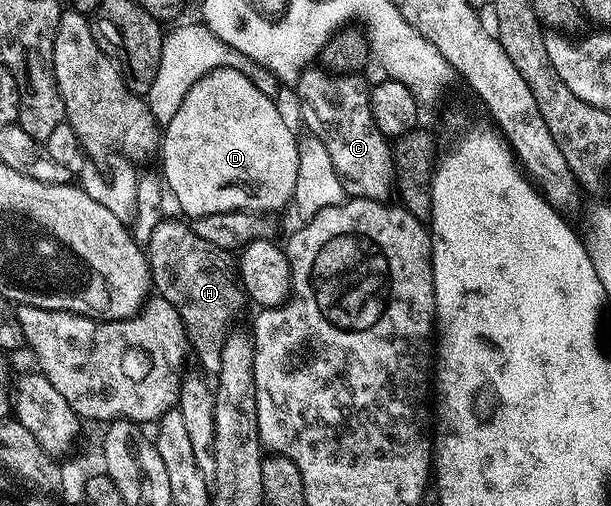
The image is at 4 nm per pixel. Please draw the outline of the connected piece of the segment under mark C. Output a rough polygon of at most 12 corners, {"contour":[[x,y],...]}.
{"contour":[[303,70],[300,118],[345,195],[388,202],[396,166],[355,74]]}

